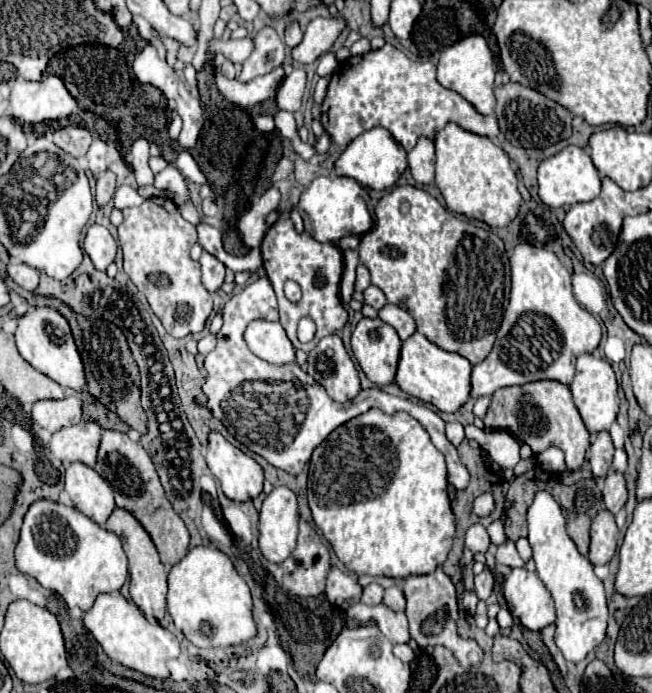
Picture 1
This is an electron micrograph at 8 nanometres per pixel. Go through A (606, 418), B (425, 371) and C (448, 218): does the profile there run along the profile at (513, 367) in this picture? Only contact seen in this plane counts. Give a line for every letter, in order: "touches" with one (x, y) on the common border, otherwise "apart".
A: touches (575, 365)
B: touches (470, 381)
C: touches (493, 343)

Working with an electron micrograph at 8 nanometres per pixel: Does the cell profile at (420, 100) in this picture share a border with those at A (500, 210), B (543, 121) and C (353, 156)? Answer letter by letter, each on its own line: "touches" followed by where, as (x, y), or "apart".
A: touches (463, 129)
B: touches (497, 124)
C: touches (382, 127)

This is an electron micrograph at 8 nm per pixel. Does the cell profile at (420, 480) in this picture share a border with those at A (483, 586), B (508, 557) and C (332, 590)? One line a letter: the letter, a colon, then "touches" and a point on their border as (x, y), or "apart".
A: apart
B: apart
C: touches (350, 572)

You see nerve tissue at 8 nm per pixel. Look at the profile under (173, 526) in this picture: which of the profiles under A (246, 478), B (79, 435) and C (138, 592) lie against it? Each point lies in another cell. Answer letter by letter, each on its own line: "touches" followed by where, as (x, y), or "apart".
A: apart
B: touches (98, 447)
C: touches (146, 533)

